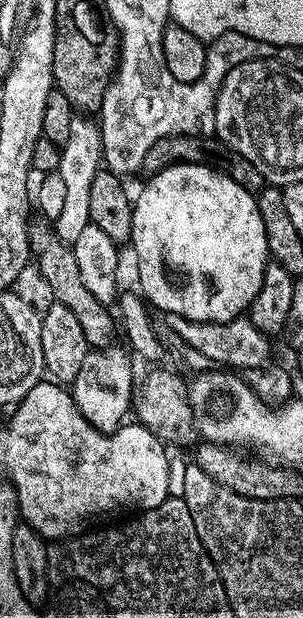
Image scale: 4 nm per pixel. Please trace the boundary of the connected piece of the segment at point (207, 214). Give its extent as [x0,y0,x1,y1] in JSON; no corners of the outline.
[130,164,269,326]

